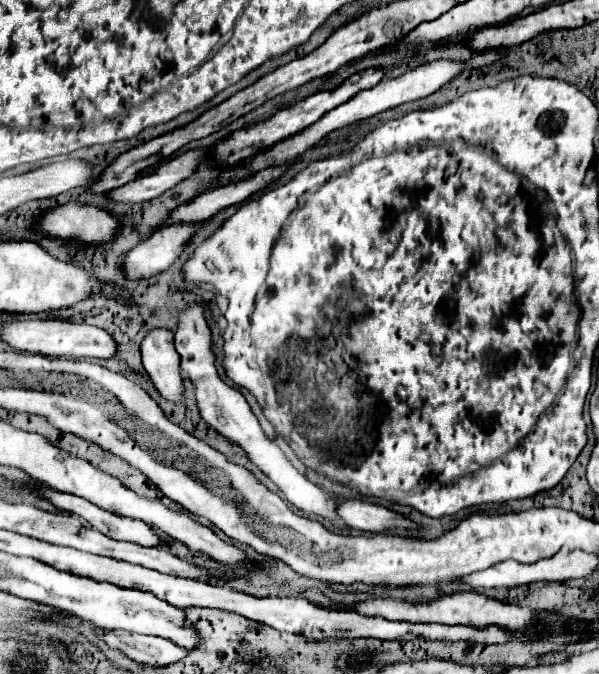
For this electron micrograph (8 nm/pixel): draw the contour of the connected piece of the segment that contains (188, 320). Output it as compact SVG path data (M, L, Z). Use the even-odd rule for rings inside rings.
M189 304L179 314L179 326L177 326L177 332L175 332L175 348L181 356L181 368L187 372L187 376L195 384L197 406L201 410L201 418L211 428L215 428L221 436L225 436L233 444L239 444L247 452L251 462L283 492L287 502L291 502L295 508L303 510L303 512L309 512L309 514L315 514L315 516L323 518L323 522L329 524L335 530L349 532L351 528L337 514L337 504L339 502L333 496L329 496L321 486L309 482L297 468L291 466L291 462L275 446L275 442L269 440L263 434L257 418L251 414L251 408L245 402L245 396L237 388L227 386L225 382L221 382L221 378L217 374L217 368L213 366L215 356L213 356L213 350L211 350L211 332L209 332L209 326L205 322L201 304Z

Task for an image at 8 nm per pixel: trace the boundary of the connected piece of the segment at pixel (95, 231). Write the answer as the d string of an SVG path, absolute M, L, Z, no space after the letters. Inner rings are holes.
M67 204L47 212L41 218L41 228L57 238L73 238L79 242L107 242L115 240L119 222L97 206Z

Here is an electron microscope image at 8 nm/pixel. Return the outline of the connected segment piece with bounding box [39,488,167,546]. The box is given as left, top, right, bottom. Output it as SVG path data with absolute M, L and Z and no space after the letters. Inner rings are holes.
M41 488L39 496L51 500L61 510L67 510L67 512L73 512L73 514L85 518L93 528L97 528L101 534L105 534L113 540L127 540L127 542L135 542L135 544L141 544L141 546L167 546L141 520L117 516L115 512L103 510L103 508L99 508L99 506L79 498L79 496L57 492L57 490L51 490L51 488Z

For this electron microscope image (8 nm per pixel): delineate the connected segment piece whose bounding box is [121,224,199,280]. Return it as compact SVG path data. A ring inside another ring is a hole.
M175 224L153 232L145 244L137 244L123 256L121 272L125 280L143 280L167 270L183 252L189 236L199 224Z

